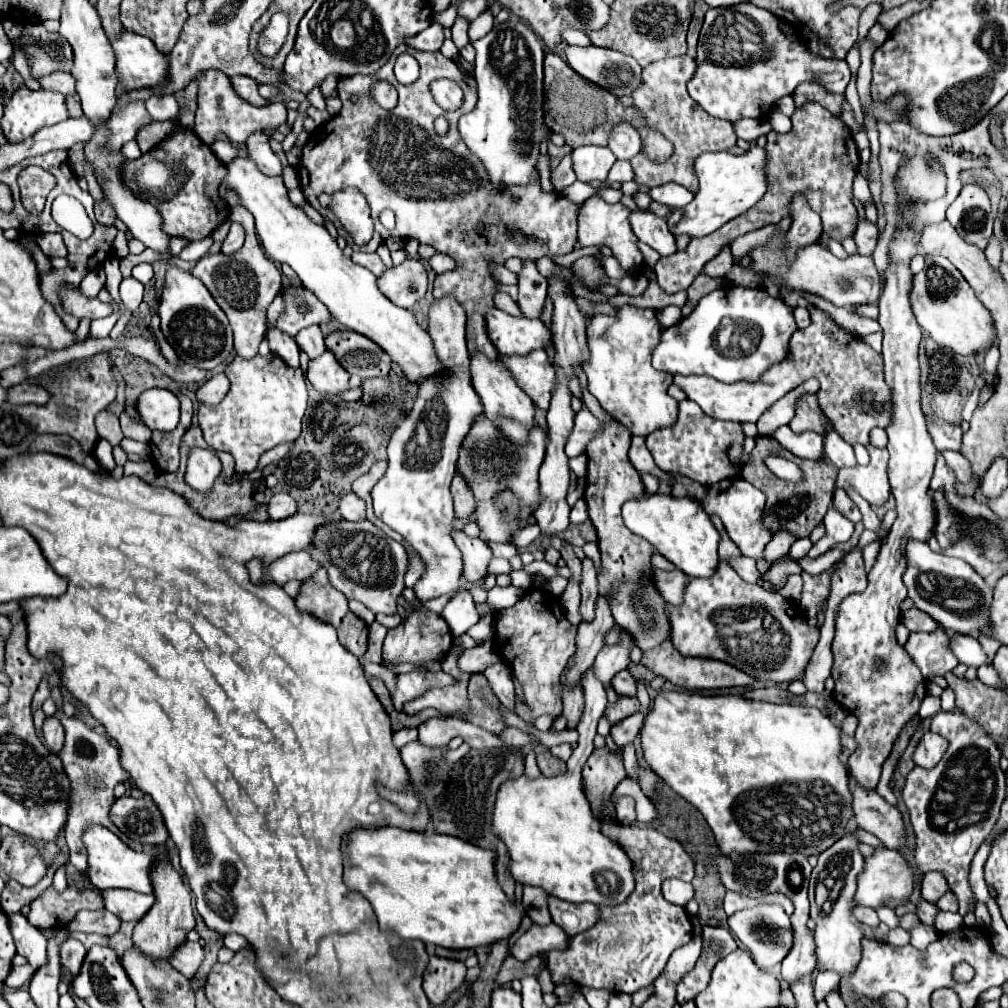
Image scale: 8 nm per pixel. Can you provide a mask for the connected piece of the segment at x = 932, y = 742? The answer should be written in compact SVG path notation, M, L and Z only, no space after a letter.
M927 730L923 734L923 738L919 740L917 748L915 748L913 762L917 766L921 766L921 768L933 768L941 760L945 750L947 750L947 740L943 736L939 736L939 734Z

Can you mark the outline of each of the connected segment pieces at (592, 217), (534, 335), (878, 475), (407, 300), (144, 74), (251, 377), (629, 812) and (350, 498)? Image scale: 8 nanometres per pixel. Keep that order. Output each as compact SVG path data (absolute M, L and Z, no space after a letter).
M591 196L583 204L583 212L579 214L579 242L581 246L608 246L625 274L637 274L637 270L643 266L643 256L637 247L638 239L629 224L630 212L623 204L605 204L603 200L599 200L599 196Z
M497 308L485 316L487 336L499 354L527 354L551 342L549 328L539 318L517 318Z
M867 446L869 450L869 464L867 466L853 466L839 470L837 484L853 486L871 506L883 506L891 496L889 484L889 452L887 448Z
M407 258L403 264L387 268L377 278L377 286L393 304L411 310L427 292L427 270L419 260Z
M123 30L117 40L111 40L111 46L117 58L115 72L121 88L147 88L163 80L163 72L167 72L167 56L163 56L151 40Z
M273 354L251 360L235 356L225 368L225 374L231 388L219 404L199 404L199 426L213 450L225 450L235 458L235 472L249 474L255 470L263 452L281 442L293 442L299 436L301 418L307 408L305 376L301 368L291 368Z
M629 796L619 798L617 802L617 820L623 824L633 824L635 822L635 800Z
M354 492L347 493L340 499L339 513L345 520L358 522L366 516L365 502Z

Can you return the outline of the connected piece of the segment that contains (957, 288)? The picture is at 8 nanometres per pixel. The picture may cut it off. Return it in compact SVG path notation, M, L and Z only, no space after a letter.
M925 256L923 272L913 276L911 286L911 310L919 326L943 348L953 350L955 354L969 356L987 346L993 338L993 318L991 312L977 300L973 288L963 280L963 276L943 258L943 256Z

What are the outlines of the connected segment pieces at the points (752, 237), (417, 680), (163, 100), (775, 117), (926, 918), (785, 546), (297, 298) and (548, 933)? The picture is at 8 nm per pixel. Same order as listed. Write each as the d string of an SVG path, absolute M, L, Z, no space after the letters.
M785 217L778 224L763 227L759 230L750 232L749 234L745 234L735 239L730 244L734 262L739 264L742 260L742 257L747 252L757 247L757 245L759 246L759 244L766 242L769 238L771 238L773 233L777 232L777 230L785 230L785 232L787 232L791 225L790 222L791 218Z
M413 670L407 674L399 674L395 690L391 692L391 700L393 700L397 710L403 710L405 702L413 700L415 696L421 696L427 688L447 686L451 682L453 682L451 676L445 674L443 670L439 670L439 672L417 672L417 670Z
M151 96L145 108L153 120L173 120L179 116L179 104L173 96Z
M775 110L775 112L771 114L769 124L771 124L771 128L773 128L775 132L789 132L789 130L791 130L791 120L789 120L789 116L781 114L779 110Z
M921 898L921 900L917 902L917 910L915 910L915 914L917 914L917 918L919 918L921 922L933 926L933 918L935 918L935 914L937 914L937 906Z
M777 532L777 534L771 538L771 542L765 546L763 560L769 562L769 564L773 564L773 560L777 560L779 556L783 556L783 554L789 552L789 548L791 548L793 542L795 542L795 538L789 536L789 532Z
M287 288L285 300L287 300L285 314L277 322L277 328L281 332L295 336L301 328L307 326L305 318L309 318L309 324L329 322L329 316L331 316L329 310L313 296L313 292L307 292L305 288L301 288L301 290Z
M553 922L547 926L531 924L531 928L517 938L517 942L511 948L511 956L517 960L529 960L531 956L545 954L549 948L565 948L567 946L567 934L555 926Z

